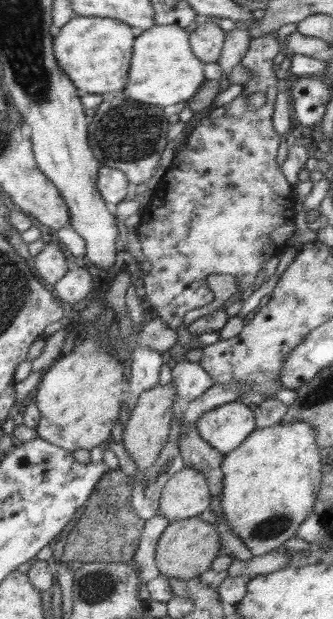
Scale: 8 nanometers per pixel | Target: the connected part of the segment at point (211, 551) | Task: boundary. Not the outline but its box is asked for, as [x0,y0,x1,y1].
[155,516,222,581]

